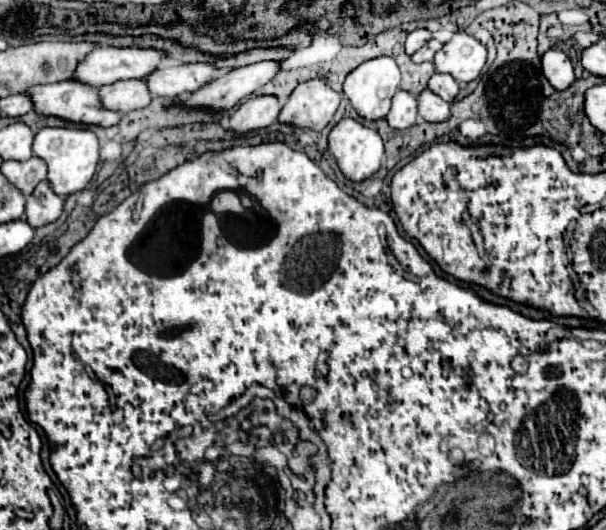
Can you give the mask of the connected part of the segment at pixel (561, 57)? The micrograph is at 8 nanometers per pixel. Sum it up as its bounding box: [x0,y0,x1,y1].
[542,48,576,90]

